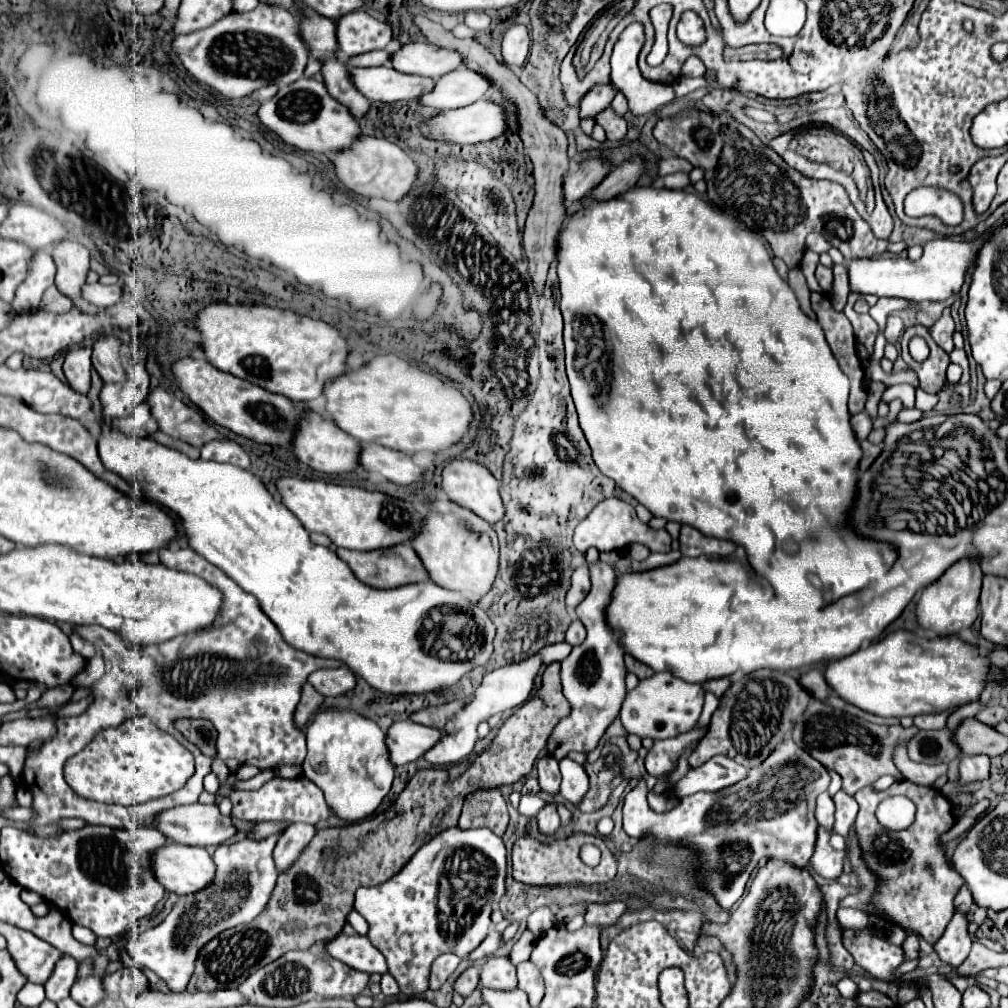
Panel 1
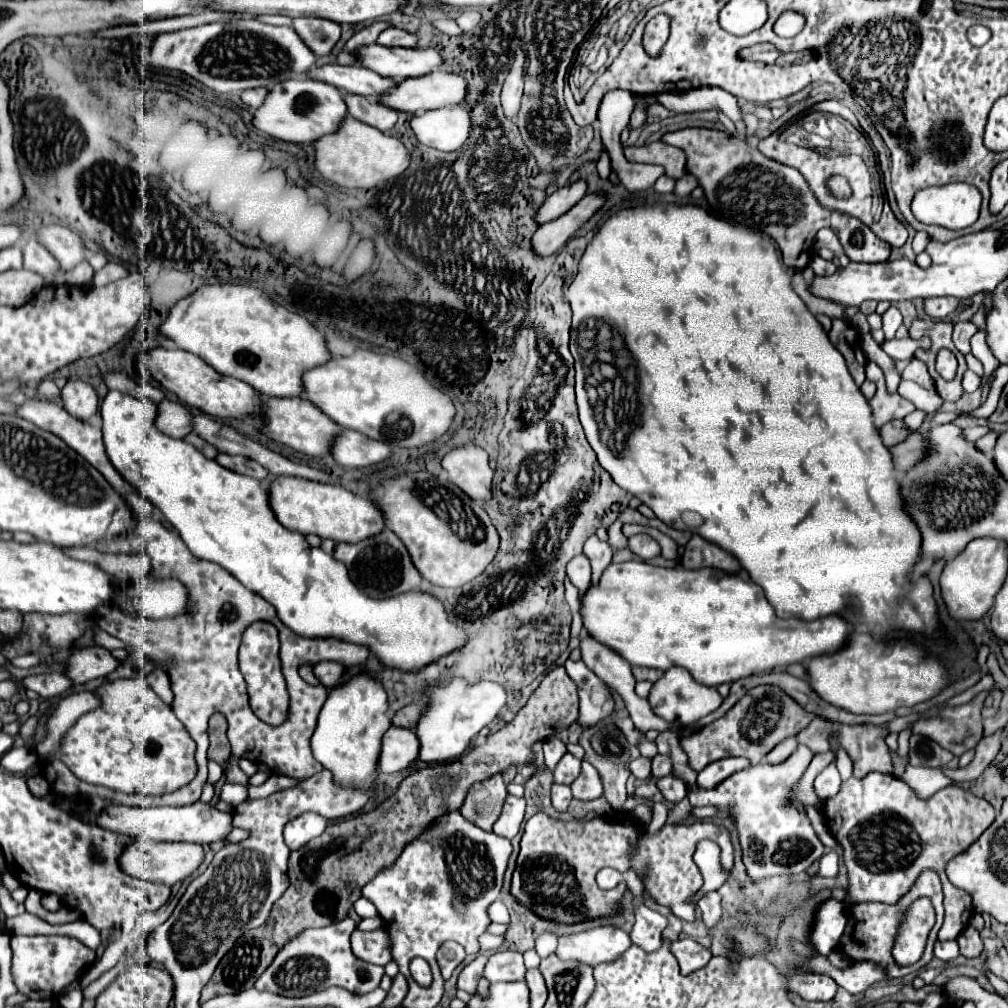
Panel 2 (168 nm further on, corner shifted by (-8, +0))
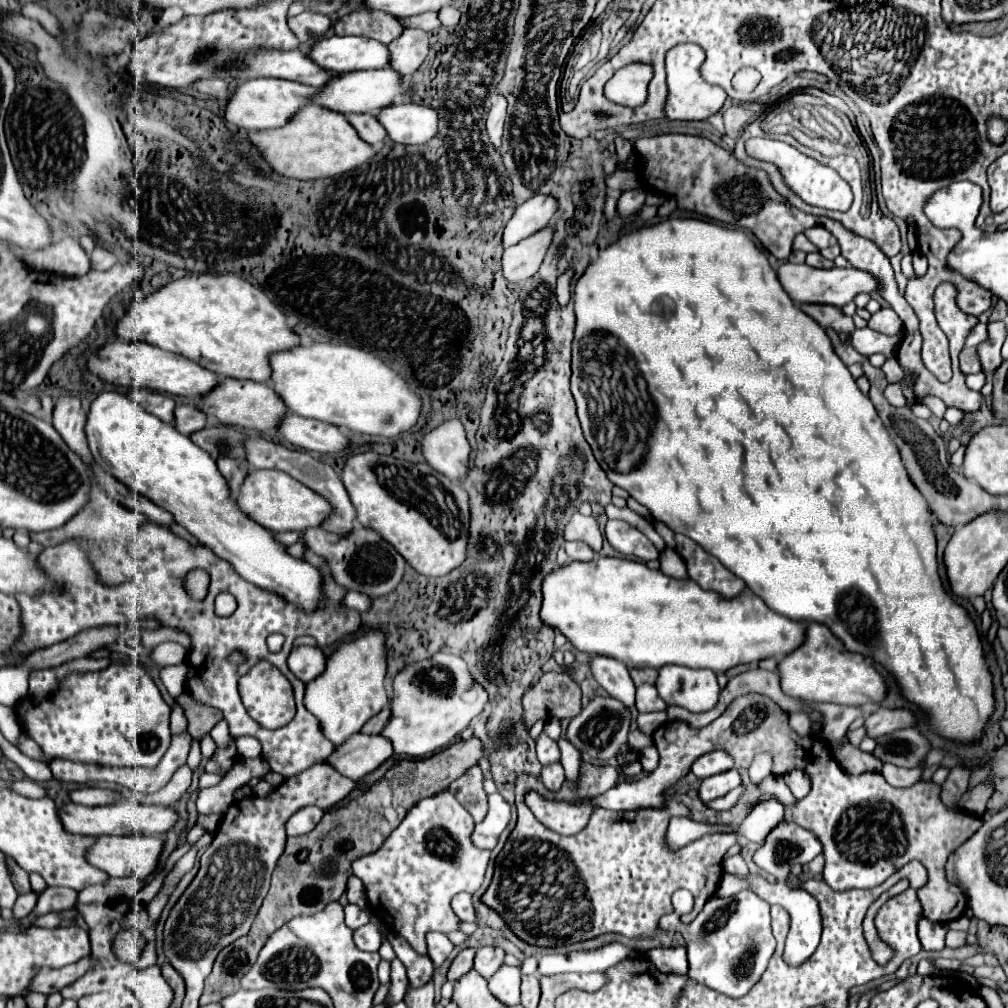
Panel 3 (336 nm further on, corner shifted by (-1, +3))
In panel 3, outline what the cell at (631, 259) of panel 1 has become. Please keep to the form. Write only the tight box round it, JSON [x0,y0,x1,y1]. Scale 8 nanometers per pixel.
[570,218,994,742]

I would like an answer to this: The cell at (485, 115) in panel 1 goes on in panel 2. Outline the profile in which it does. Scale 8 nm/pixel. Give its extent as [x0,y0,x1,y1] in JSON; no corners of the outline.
[409,107,471,151]

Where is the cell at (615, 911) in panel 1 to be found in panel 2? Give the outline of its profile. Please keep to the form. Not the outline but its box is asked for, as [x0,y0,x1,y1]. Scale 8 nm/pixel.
[555,927,631,967]

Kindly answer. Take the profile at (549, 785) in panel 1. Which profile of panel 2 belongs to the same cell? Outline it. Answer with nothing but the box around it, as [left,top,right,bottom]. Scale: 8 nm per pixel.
[543,737,567,771]

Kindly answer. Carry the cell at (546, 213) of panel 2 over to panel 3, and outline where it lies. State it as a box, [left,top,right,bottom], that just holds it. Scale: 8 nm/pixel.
[504,194,558,246]

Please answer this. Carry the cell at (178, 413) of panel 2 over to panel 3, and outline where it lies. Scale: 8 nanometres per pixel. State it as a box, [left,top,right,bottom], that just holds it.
[174,404,206,436]

